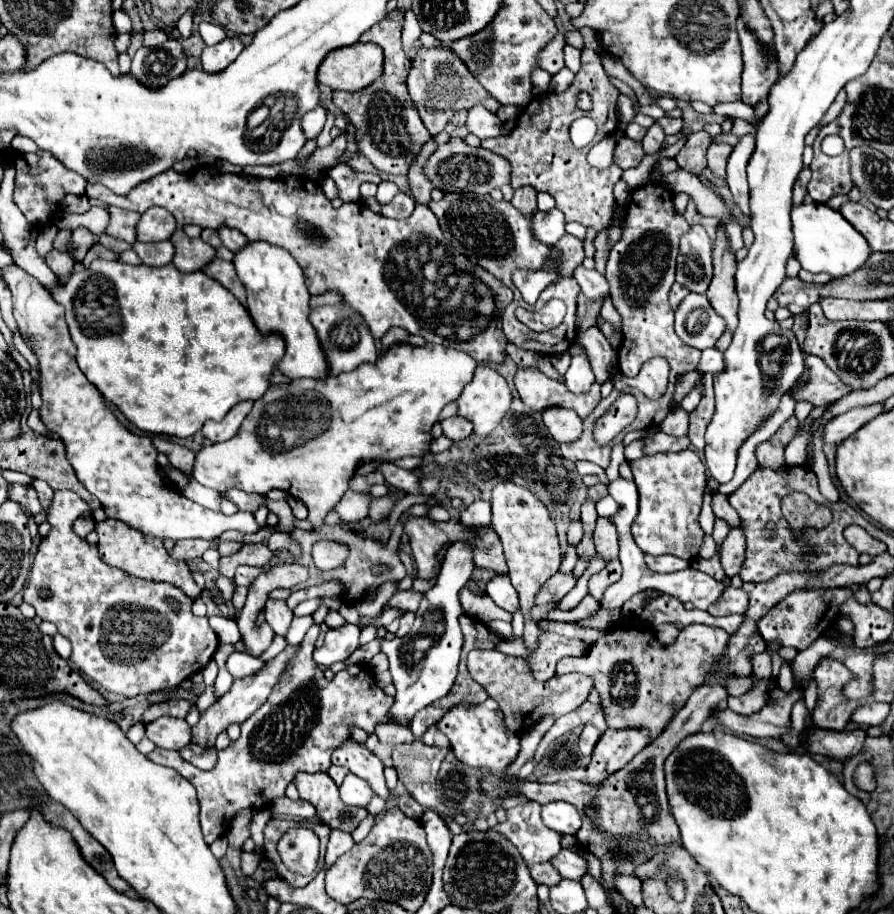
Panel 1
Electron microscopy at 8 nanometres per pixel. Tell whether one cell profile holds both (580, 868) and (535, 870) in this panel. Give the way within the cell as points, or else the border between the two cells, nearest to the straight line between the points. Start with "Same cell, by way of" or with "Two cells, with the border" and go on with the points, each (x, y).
Two cells, with the border (552, 862), (552, 865), (555, 865), (555, 868), (560, 872), (560, 875), (563, 878)

